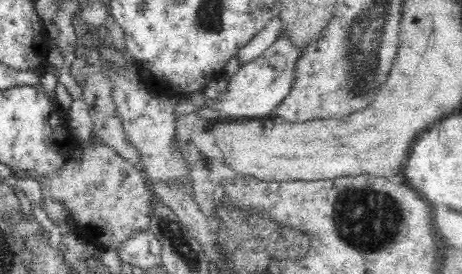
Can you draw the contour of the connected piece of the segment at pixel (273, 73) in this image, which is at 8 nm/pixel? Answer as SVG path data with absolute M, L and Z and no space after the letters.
M282 34L262 56L239 66L238 72L228 79L228 86L222 97L209 102L210 108L231 120L272 117L276 108L292 90L293 79L296 78L294 65L301 52L302 50L298 50L287 36Z

